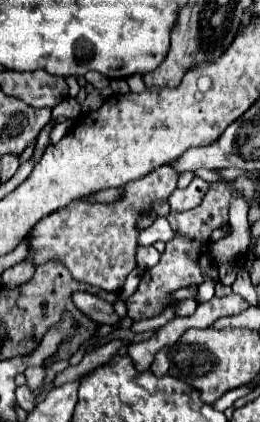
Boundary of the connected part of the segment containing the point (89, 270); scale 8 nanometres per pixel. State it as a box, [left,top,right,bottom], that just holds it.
[25,165,179,317]

